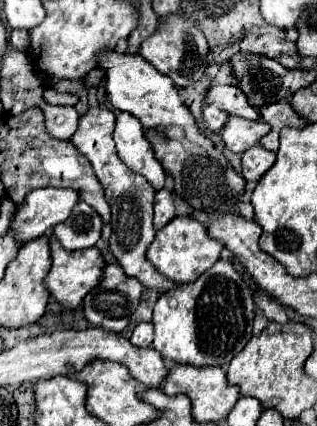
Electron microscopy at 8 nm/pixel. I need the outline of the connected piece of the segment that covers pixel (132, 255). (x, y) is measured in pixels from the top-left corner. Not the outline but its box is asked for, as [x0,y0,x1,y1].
[70,107,174,291]

